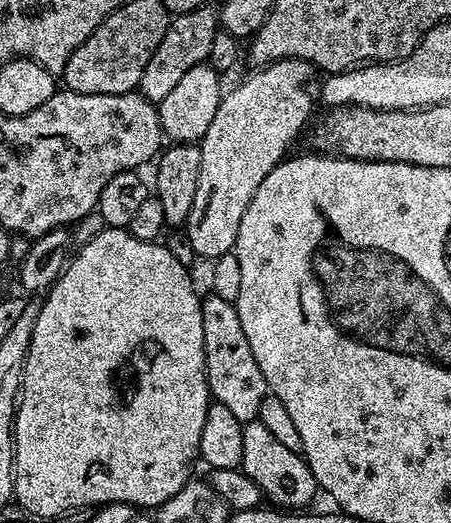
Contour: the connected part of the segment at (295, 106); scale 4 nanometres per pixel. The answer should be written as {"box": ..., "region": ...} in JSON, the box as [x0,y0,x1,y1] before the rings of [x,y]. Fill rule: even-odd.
{"box":[183,60,318,262],"region":[[[276,60],[273,64],[266,64],[253,71],[257,72],[251,73],[242,84],[235,85],[230,92],[228,89],[222,95],[219,110],[215,110],[215,119],[211,126],[207,126],[205,137],[199,141],[199,186],[195,186],[195,202],[191,202],[191,214],[185,219],[183,231],[187,238],[191,238],[194,257],[201,259],[202,256],[206,262],[218,260],[223,254],[236,249],[239,222],[243,219],[243,210],[247,210],[247,202],[251,202],[255,190],[259,190],[259,182],[263,182],[263,178],[271,174],[276,164],[286,159],[288,152],[285,151],[292,146],[293,139],[301,127],[305,123],[310,123],[309,115],[313,112],[313,100],[315,104],[318,73],[313,65],[305,60]]]}

